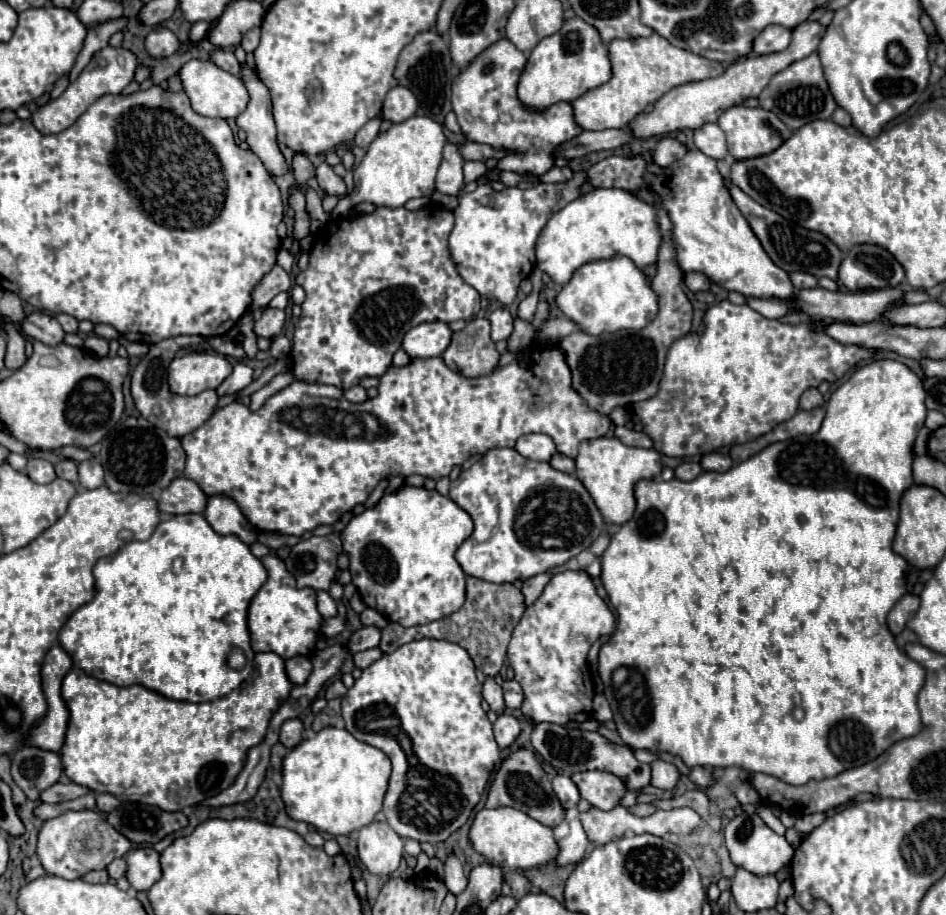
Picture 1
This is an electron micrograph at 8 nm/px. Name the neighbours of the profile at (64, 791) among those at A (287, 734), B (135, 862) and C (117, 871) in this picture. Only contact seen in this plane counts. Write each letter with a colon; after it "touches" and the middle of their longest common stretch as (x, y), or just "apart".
A: apart
B: apart
C: apart

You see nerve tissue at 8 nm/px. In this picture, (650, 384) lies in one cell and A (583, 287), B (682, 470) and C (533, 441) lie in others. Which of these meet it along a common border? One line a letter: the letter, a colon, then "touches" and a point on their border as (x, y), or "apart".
A: touches (628, 328)
B: apart
C: apart

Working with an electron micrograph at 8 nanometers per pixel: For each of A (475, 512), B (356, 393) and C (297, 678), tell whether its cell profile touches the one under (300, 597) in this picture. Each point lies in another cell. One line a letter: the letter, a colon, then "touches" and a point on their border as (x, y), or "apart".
A: apart
B: apart
C: touches (297, 656)

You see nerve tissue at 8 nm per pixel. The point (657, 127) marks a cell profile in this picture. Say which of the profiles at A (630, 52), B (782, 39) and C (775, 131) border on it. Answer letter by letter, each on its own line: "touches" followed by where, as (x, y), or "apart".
A: touches (688, 82)
B: touches (776, 51)
C: touches (727, 109)

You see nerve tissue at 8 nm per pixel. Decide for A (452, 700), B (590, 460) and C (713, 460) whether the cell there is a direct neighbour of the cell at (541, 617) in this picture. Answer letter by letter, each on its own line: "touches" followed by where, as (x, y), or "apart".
A: apart
B: apart
C: apart

